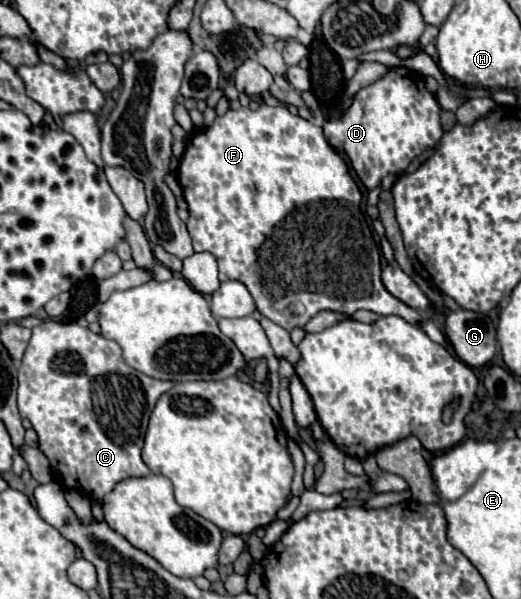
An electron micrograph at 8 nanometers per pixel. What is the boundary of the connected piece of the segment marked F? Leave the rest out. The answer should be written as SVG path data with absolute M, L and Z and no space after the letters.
M261 104L261 108L257 108L257 110L239 108L239 110L229 110L223 116L217 116L213 126L197 132L191 138L191 142L187 144L183 160L179 164L179 184L181 184L185 200L189 204L187 230L193 238L195 252L203 252L203 250L211 252L215 256L217 264L219 264L219 280L225 282L225 280L237 278L239 282L243 282L249 288L249 292L251 292L251 296L257 304L257 310L265 318L279 324L281 328L293 330L297 326L305 326L307 320L321 310L335 310L335 312L345 312L345 314L353 314L357 310L371 310L371 312L381 314L381 316L397 314L397 316L401 316L401 318L405 318L407 322L413 322L413 324L417 324L421 320L421 314L417 310L409 308L407 304L397 300L393 294L389 294L389 290L381 282L381 252L379 252L379 246L377 246L377 242L373 238L373 232L369 228L369 222L363 216L363 210L361 210L363 194L361 194L357 182L353 180L347 162L327 142L327 138L323 134L323 128L303 120L301 116L291 114L285 106L273 108L273 106Z

